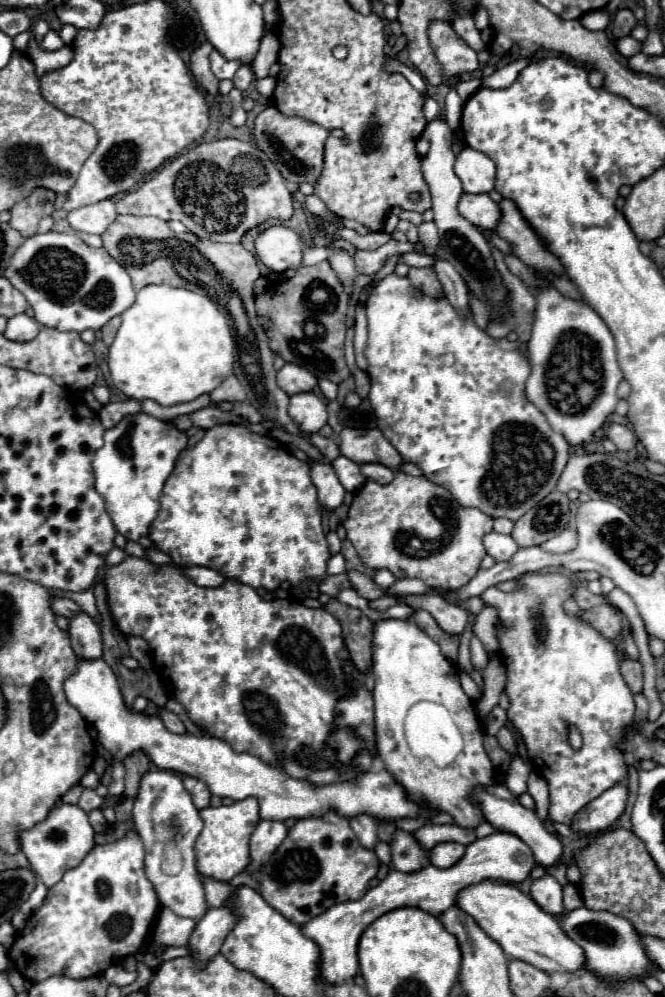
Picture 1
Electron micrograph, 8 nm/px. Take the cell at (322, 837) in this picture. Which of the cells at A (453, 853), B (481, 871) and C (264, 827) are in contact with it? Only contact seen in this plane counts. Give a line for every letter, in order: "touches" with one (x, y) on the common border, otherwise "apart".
A: apart
B: touches (335, 904)
C: touches (273, 854)

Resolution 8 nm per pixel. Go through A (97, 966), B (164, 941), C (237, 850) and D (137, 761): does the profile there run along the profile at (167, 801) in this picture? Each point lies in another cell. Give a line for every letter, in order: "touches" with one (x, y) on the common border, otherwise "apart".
A: touches (144, 866)
B: touches (178, 914)
C: touches (194, 844)
D: touches (140, 780)

